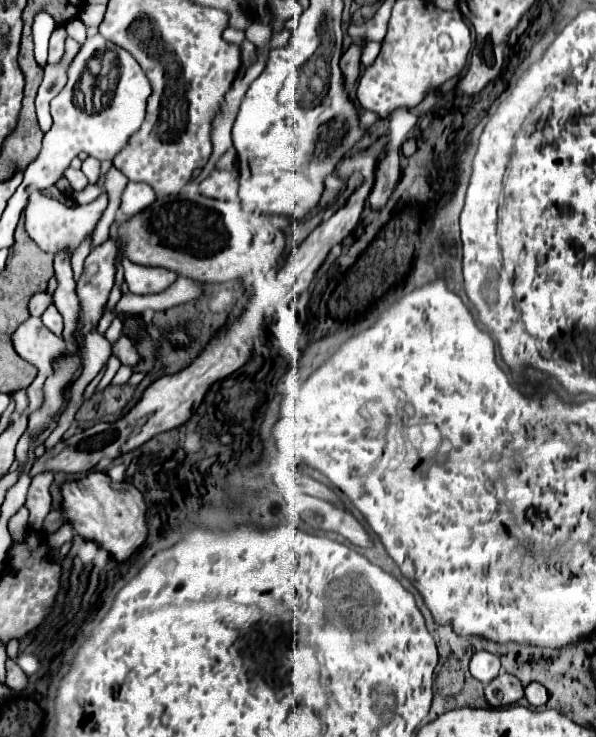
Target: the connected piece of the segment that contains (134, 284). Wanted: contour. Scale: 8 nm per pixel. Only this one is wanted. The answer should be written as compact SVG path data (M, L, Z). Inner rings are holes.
M122 260L122 268L126 286L132 294L156 294L176 280L174 272L166 272L166 268L146 268L140 264L136 266L128 260Z

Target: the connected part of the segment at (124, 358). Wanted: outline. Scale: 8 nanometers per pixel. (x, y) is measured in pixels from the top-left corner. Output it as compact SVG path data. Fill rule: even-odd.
M124 336L112 346L112 354L116 354L120 358L120 362L126 364L126 366L138 364L138 352L136 352L134 344L128 338L124 338Z

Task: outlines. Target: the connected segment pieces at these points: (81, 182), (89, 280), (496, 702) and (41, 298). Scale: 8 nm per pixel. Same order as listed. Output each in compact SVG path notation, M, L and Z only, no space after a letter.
M69 167L66 169L64 176L66 179L70 182L70 185L72 186L72 189L74 191L81 191L88 185L88 179L82 171L79 169L74 169L72 167Z
M112 240L94 248L86 262L84 272L76 282L76 296L80 300L80 330L86 336L88 330L96 330L104 314L108 294L114 286L114 260L116 244Z
M502 672L484 688L484 694L492 708L502 708L518 702L524 696L524 688L516 676Z
M38 292L30 298L30 304L28 304L28 312L30 316L42 316L44 310L48 308L50 304L50 294L48 292Z

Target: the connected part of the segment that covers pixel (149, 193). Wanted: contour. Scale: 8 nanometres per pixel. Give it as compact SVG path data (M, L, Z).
M128 182L122 198L120 198L120 208L116 212L116 216L130 216L130 212L138 212L138 208L146 208L146 204L150 204L150 200L154 200L154 190L144 184L144 182Z

